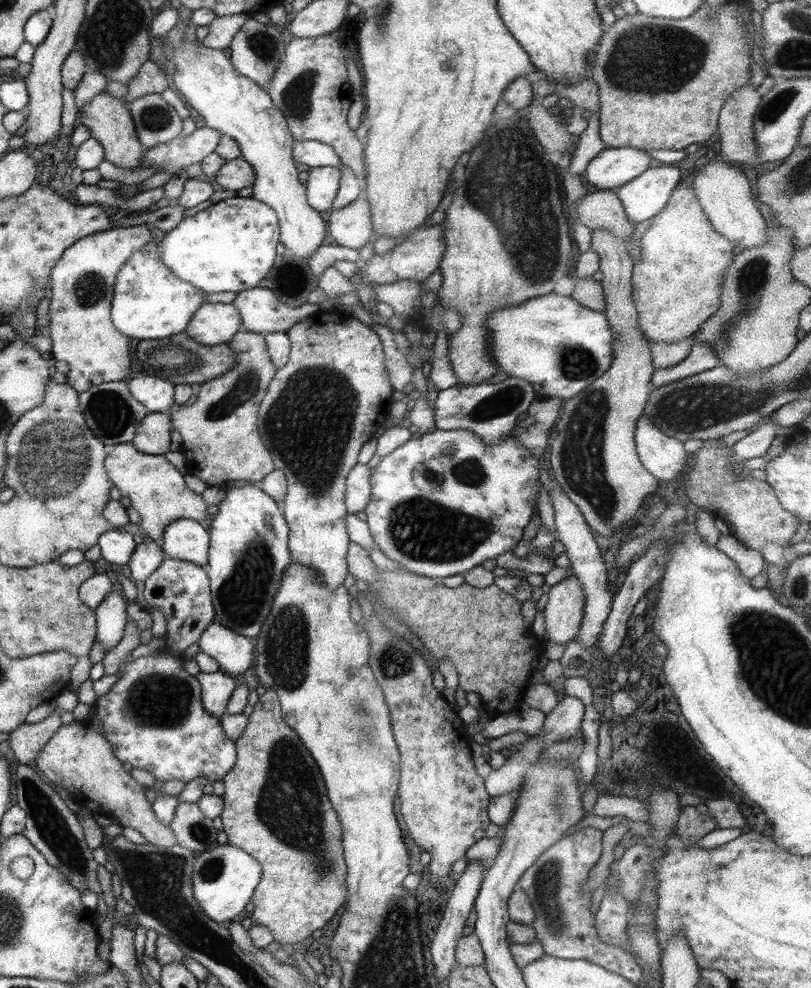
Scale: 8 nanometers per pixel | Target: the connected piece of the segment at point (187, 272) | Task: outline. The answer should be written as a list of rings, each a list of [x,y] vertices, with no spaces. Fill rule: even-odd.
[[[231,197],[212,203],[210,208],[184,218],[176,228],[164,234],[160,240],[157,252],[161,262],[172,274],[180,280],[199,288],[204,294],[214,292],[242,292],[256,288],[260,280],[273,267],[278,254],[276,246],[279,243],[279,221],[275,211],[252,197]]]

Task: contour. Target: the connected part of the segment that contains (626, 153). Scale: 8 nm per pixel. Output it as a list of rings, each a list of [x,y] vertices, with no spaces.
[[[607,148],[588,162],[581,178],[590,189],[619,188],[640,176],[652,159],[642,149]]]

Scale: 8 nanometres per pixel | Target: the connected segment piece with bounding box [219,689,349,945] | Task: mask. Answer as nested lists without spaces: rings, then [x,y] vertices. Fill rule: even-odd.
[[[268,689],[265,694],[259,696],[258,703],[253,708],[248,720],[249,723],[244,729],[242,736],[235,742],[237,746],[236,764],[222,780],[225,786],[225,793],[223,796],[223,811],[220,813],[219,817],[222,819],[224,832],[228,835],[228,843],[232,846],[242,848],[242,850],[251,854],[261,864],[263,875],[251,898],[251,902],[255,904],[253,917],[256,918],[257,924],[270,928],[274,933],[276,942],[298,945],[298,942],[306,941],[310,938],[312,932],[317,928],[322,928],[324,924],[332,920],[332,916],[338,912],[338,908],[347,902],[347,896],[349,894],[345,882],[347,879],[348,867],[344,858],[344,847],[342,842],[343,826],[340,822],[338,813],[334,810],[333,804],[329,799],[327,786],[317,762],[314,760],[311,752],[302,744],[296,731],[290,728],[287,722],[284,722],[281,713],[281,704],[276,692]]]

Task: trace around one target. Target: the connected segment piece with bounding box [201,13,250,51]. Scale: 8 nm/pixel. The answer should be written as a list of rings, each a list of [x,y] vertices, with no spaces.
[[[247,13],[216,17],[208,25],[209,33],[201,44],[214,50],[227,51],[233,38],[250,19]]]

